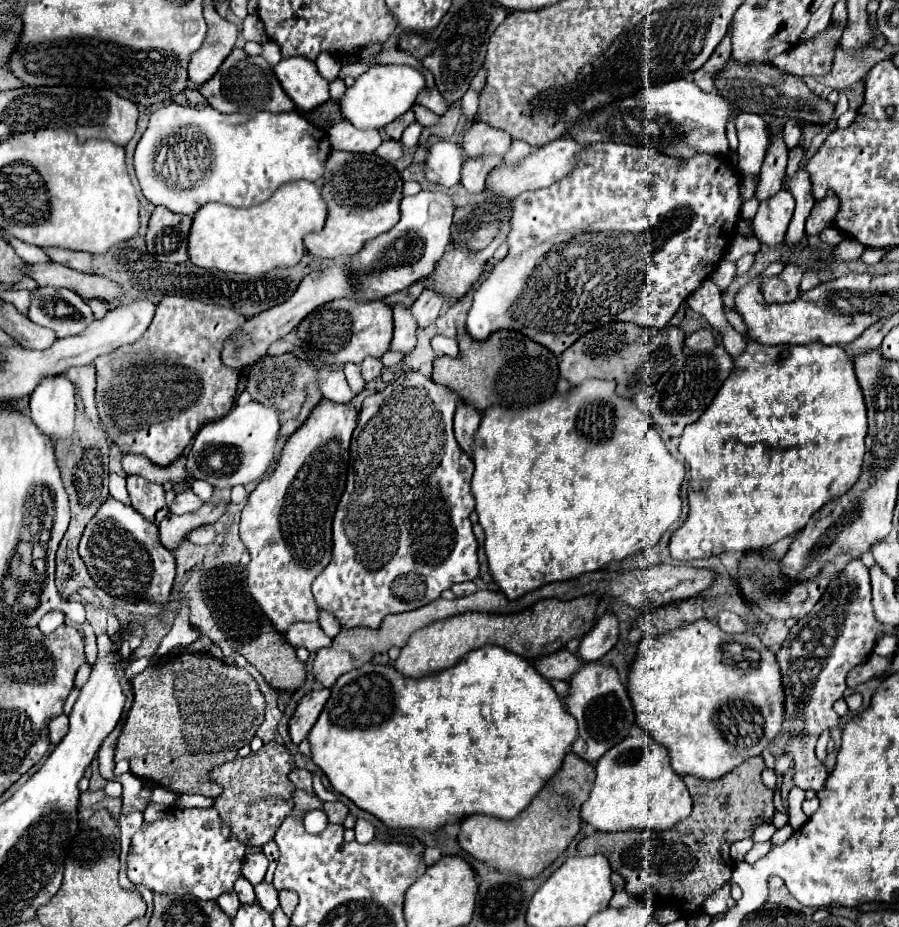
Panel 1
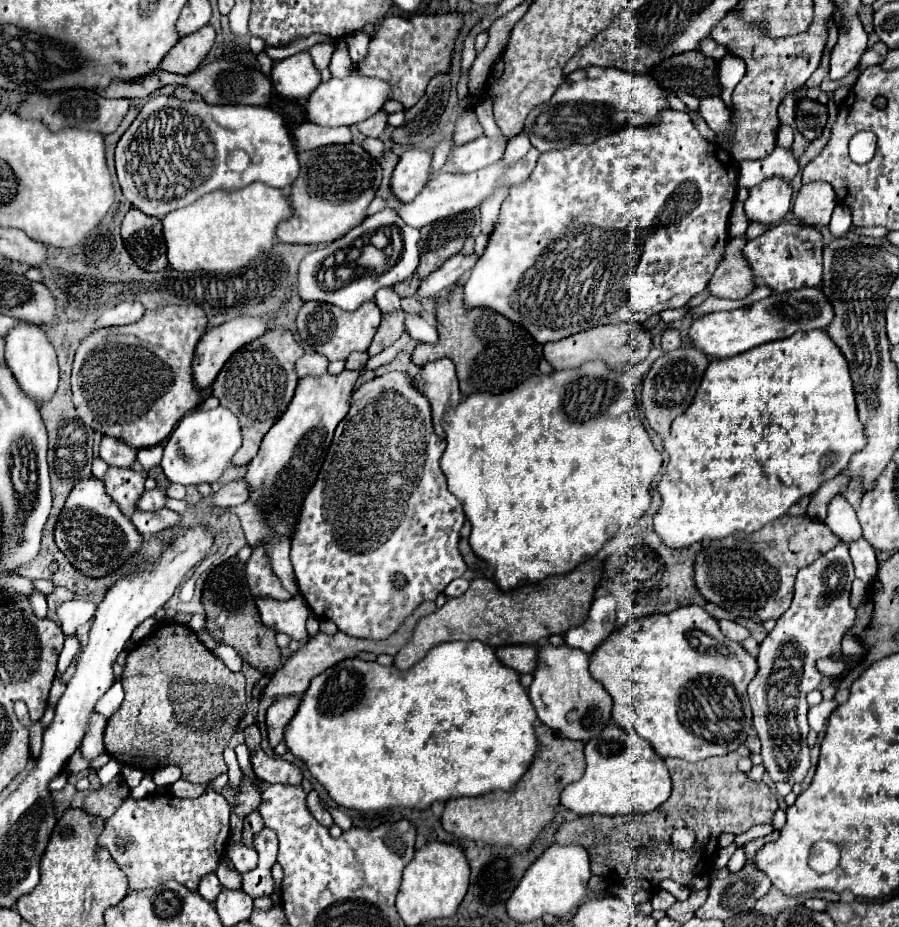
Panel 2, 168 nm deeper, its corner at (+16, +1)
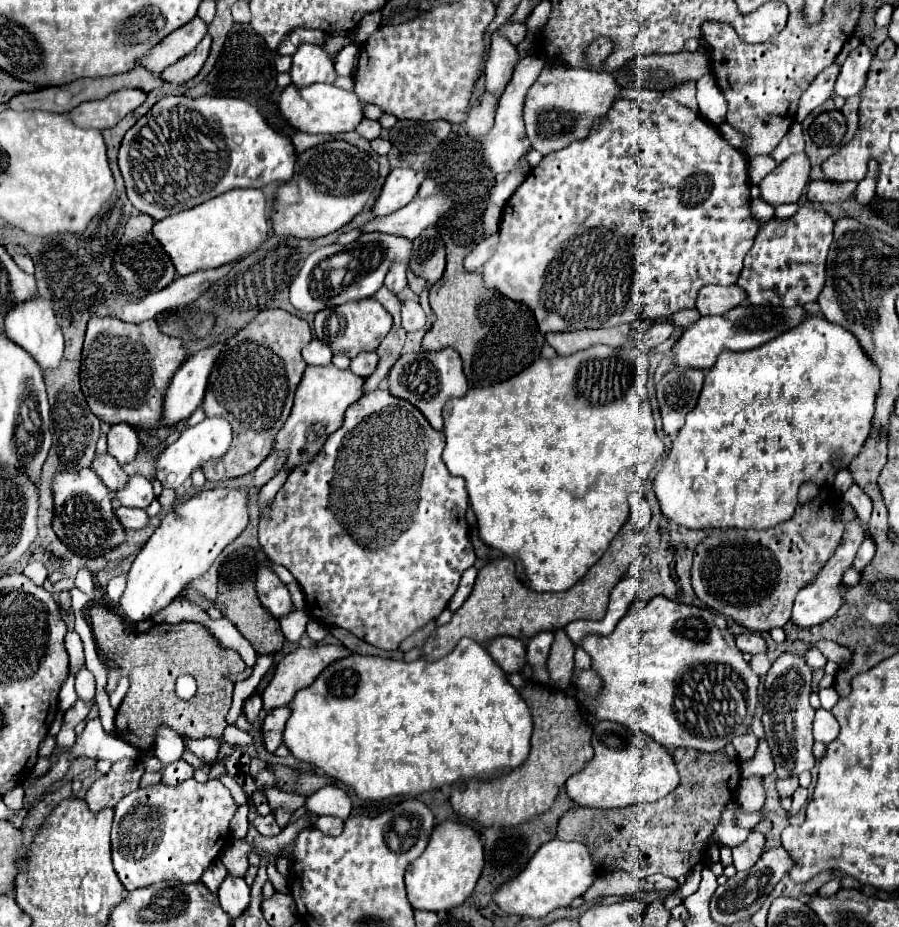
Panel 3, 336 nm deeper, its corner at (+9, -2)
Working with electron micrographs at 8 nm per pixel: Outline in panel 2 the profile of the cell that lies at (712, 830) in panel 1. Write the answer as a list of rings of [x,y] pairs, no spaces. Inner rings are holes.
[[[728,752],[728,754],[724,754],[724,756],[712,756],[712,758],[708,758],[708,760],[700,760],[700,762],[696,762],[696,764],[686,762],[686,760],[666,758],[664,762],[666,762],[666,766],[670,768],[670,774],[672,774],[672,796],[670,796],[670,800],[668,800],[668,802],[660,804],[660,808],[656,808],[656,810],[652,810],[652,812],[648,812],[648,814],[644,814],[644,816],[578,816],[578,818],[574,818],[574,820],[564,822],[564,824],[556,830],[556,836],[554,836],[554,838],[556,838],[556,842],[558,842],[558,844],[580,844],[580,846],[584,846],[584,848],[588,850],[588,854],[590,854],[592,874],[598,874],[598,876],[618,874],[618,876],[628,876],[628,878],[632,878],[632,880],[650,880],[650,882],[636,882],[636,884],[638,884],[638,886],[642,886],[644,890],[656,890],[656,888],[658,888],[658,884],[660,884],[660,880],[664,880],[664,878],[672,878],[674,882],[678,882],[678,884],[686,886],[686,884],[692,880],[692,876],[694,876],[694,874],[700,874],[700,872],[698,872],[700,862],[708,864],[708,860],[710,860],[708,856],[710,856],[712,852],[716,852],[716,842],[718,842],[718,836],[720,836],[720,834],[728,832],[737,836],[742,834],[742,832],[746,832],[746,830],[750,830],[750,828],[752,828],[752,826],[756,826],[756,824],[772,824],[772,818],[774,818],[776,810],[778,810],[778,798],[776,798],[776,792],[774,792],[774,790],[770,790],[764,782],[758,782],[758,784],[756,784],[756,782],[750,782],[750,780],[746,778],[746,774],[744,774],[744,772],[740,772],[740,770],[738,770],[738,766],[736,766],[738,758],[740,758],[740,754],[738,754],[738,752]],[[682,826],[686,826],[686,828],[694,830],[694,834],[696,834],[696,842],[694,842],[694,846],[692,846],[690,850],[676,850],[676,848],[672,848],[672,844],[670,844],[672,830],[682,828]]]

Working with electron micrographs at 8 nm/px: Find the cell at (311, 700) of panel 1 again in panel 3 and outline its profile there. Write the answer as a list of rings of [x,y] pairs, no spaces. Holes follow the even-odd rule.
[[[279,707],[279,709],[273,709],[265,717],[265,721],[263,721],[263,737],[265,737],[267,751],[273,753],[283,743],[283,727],[285,727],[289,715],[291,715],[289,707]]]

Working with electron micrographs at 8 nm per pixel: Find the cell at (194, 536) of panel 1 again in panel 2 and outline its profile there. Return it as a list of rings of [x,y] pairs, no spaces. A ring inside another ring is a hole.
[[[162,508],[160,512],[140,512],[140,510],[136,510],[130,516],[130,520],[140,534],[156,534],[156,532],[162,532],[166,528],[180,524],[180,514],[166,510],[166,508]]]

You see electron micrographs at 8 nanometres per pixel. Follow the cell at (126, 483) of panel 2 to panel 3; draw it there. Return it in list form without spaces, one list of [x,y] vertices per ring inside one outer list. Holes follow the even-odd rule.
[[[97,455],[93,461],[93,469],[109,491],[121,491],[129,481],[129,475],[121,469],[121,465],[111,455]]]

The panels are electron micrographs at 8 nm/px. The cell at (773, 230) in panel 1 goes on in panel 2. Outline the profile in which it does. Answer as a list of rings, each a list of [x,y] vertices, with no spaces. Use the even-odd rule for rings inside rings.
[[[772,176],[750,188],[750,196],[744,202],[750,220],[764,224],[778,224],[790,210],[792,184],[782,176]]]

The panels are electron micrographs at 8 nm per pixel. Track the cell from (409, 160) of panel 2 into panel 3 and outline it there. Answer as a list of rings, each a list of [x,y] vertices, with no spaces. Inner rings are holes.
[[[397,167],[387,177],[381,197],[377,199],[373,213],[375,215],[389,215],[417,197],[421,185],[421,177],[411,167]]]

